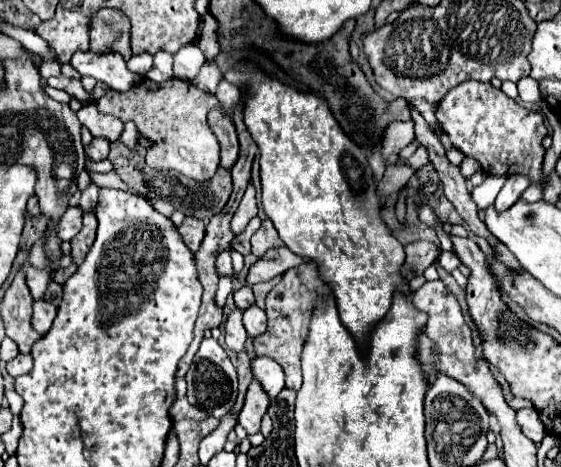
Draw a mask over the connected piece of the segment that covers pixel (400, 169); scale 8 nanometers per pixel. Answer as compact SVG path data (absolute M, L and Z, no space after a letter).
M388 165L384 177L378 183L378 196L382 198L398 193L399 190L408 183L416 171L416 169L407 165Z

